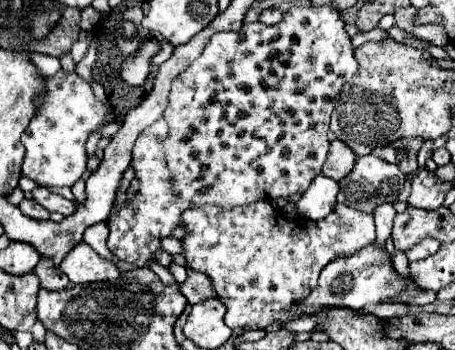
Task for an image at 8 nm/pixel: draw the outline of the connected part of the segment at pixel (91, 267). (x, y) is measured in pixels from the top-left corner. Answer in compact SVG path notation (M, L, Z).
M79 242L61 262L61 272L73 284L91 284L107 282L119 276L119 270L113 262L103 260L87 242Z

